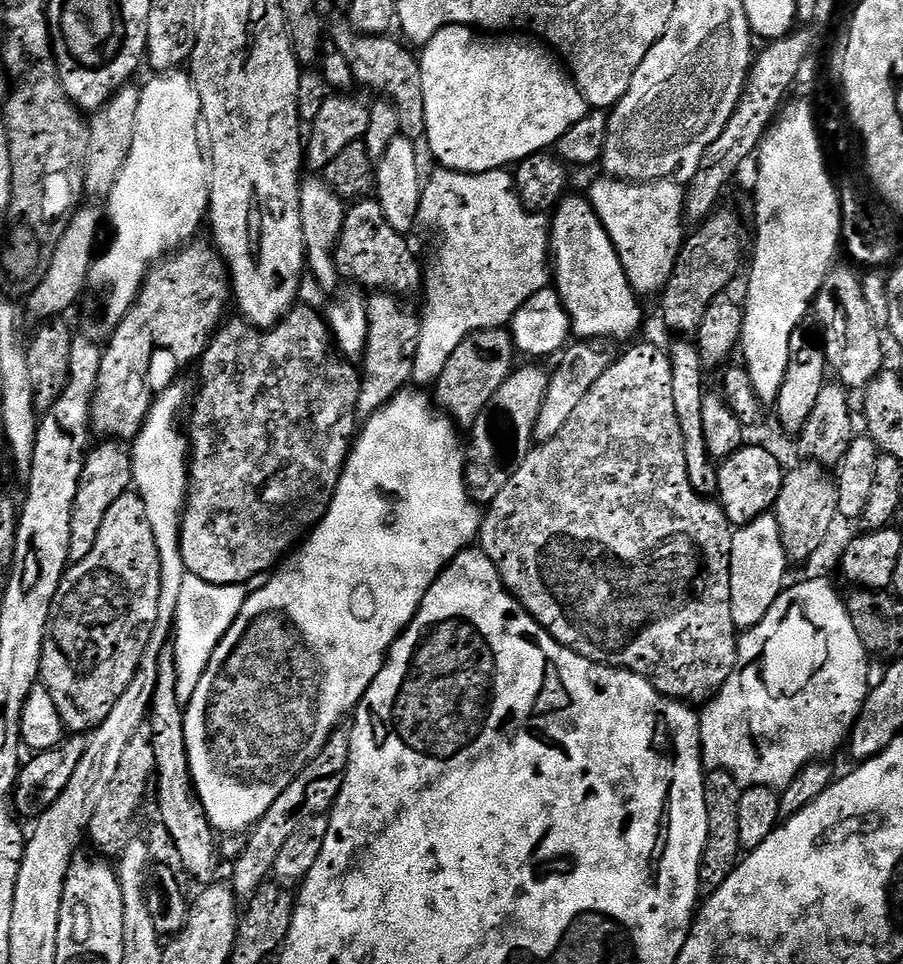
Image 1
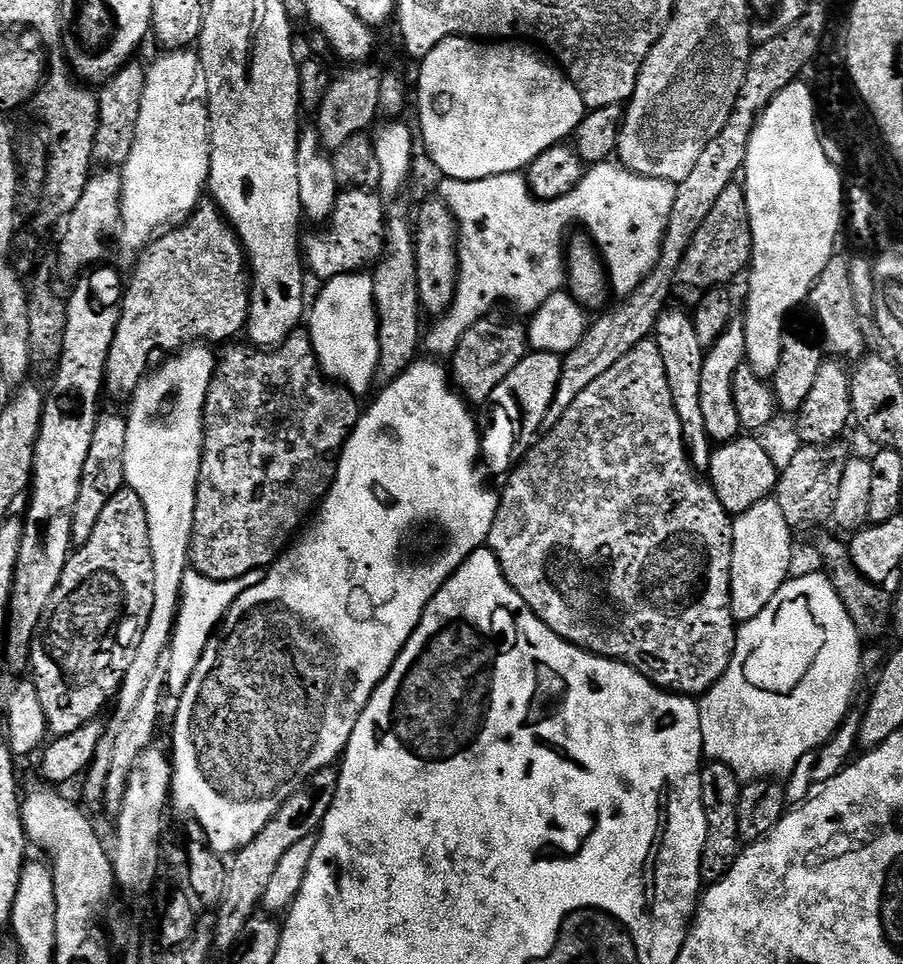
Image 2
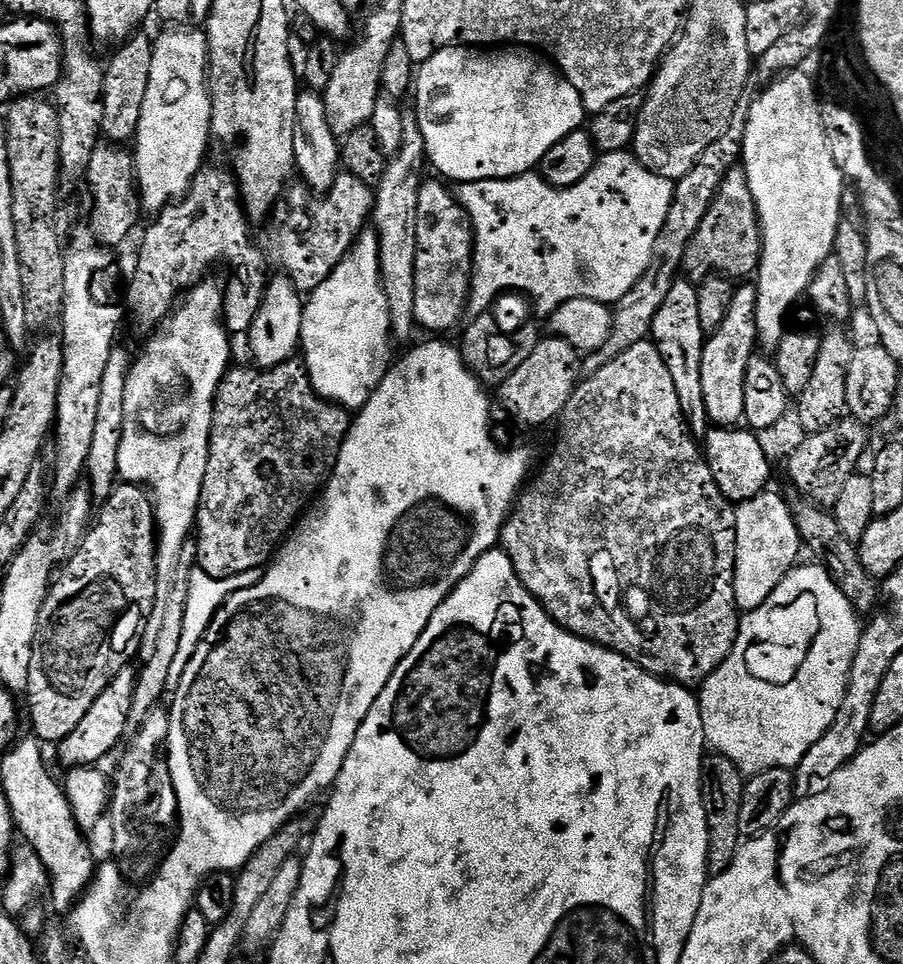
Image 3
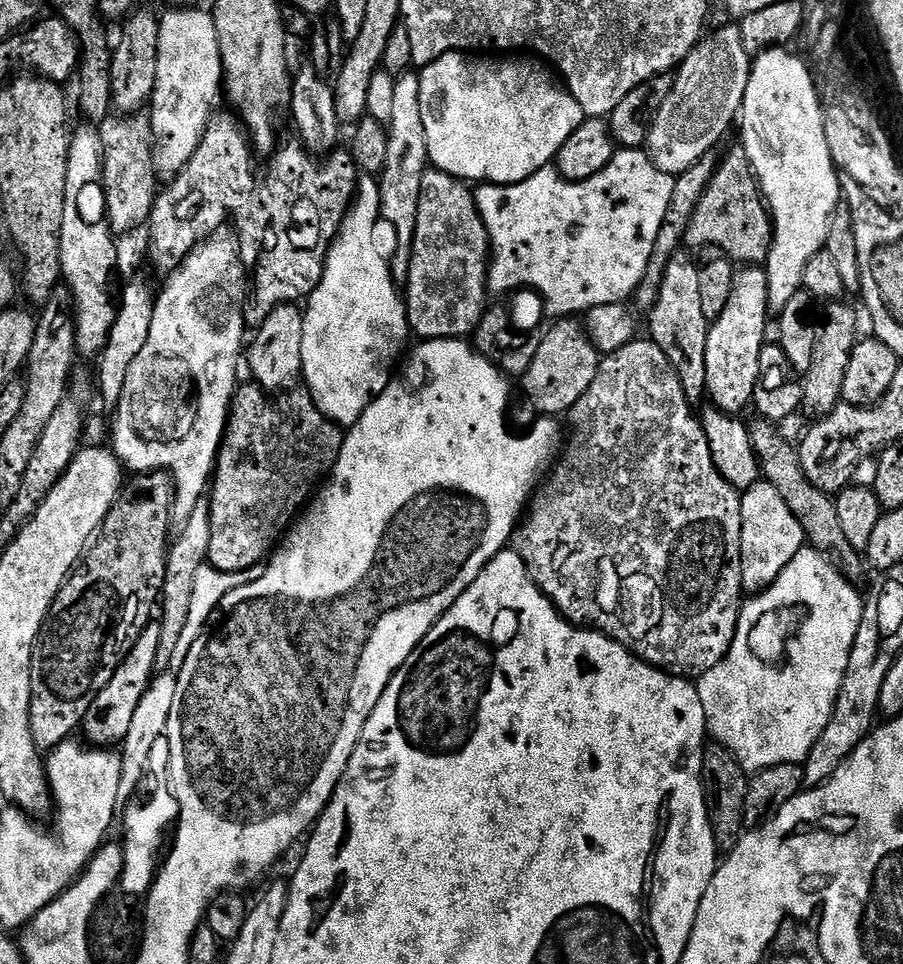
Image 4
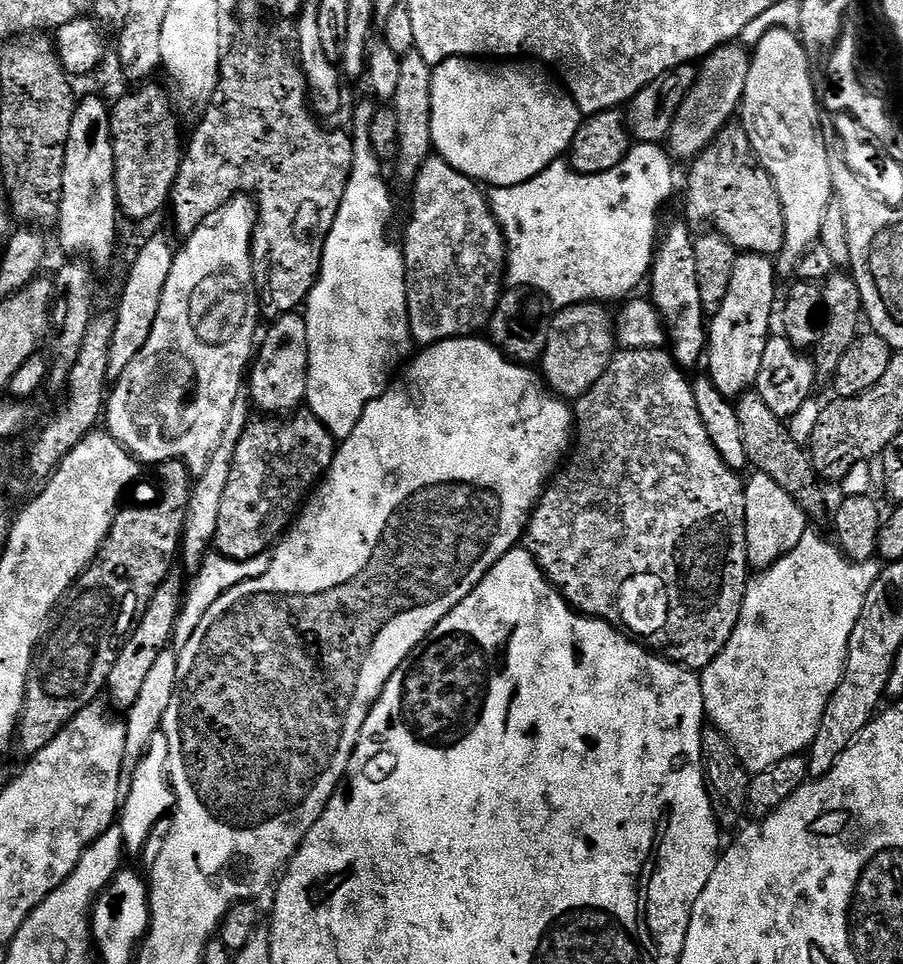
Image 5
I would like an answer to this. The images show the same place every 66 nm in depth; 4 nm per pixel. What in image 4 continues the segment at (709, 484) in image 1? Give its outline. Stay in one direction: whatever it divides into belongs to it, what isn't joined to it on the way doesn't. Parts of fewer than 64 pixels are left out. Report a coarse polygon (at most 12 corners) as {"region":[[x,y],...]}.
{"region":[[697,261],[666,266],[647,335],[689,404],[705,399],[706,338]]}

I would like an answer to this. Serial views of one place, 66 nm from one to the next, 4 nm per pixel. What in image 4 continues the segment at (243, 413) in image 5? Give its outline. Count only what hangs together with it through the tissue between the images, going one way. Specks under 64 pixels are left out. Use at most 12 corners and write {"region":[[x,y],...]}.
{"region":[[194,506],[168,549],[157,669],[169,667],[208,564],[210,506]]}

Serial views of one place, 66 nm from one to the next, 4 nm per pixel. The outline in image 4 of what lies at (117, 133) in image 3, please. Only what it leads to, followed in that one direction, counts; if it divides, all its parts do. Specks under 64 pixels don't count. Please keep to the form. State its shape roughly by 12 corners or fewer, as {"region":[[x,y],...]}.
{"region":[[136,10],[112,48],[112,106],[140,114],[158,82],[160,16]]}

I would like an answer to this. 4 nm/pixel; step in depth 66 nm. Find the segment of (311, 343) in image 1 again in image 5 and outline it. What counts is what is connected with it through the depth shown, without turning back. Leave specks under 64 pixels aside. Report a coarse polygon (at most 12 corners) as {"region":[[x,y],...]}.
{"region":[[307,410],[253,419],[215,551],[245,561],[288,531],[338,442]]}

